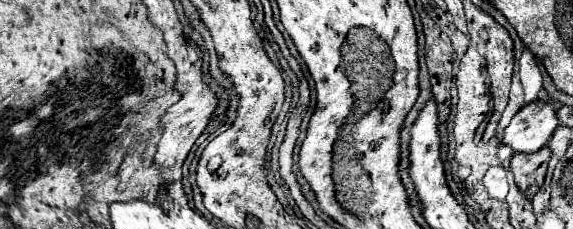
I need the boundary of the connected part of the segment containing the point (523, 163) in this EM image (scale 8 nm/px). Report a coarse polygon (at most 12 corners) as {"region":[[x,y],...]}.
{"region":[[551,150],[513,154],[517,188],[533,198],[543,186]]}

